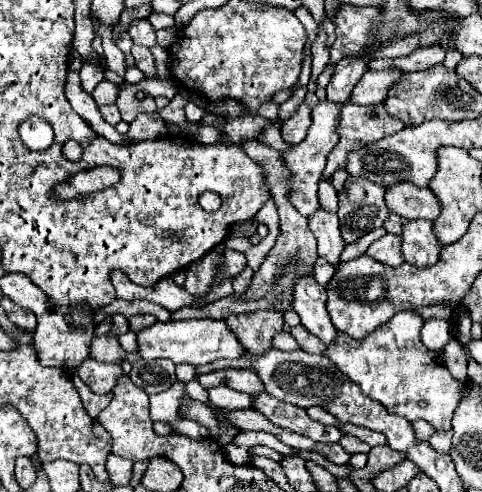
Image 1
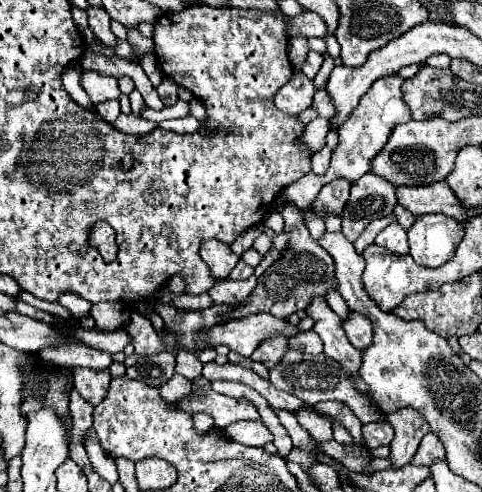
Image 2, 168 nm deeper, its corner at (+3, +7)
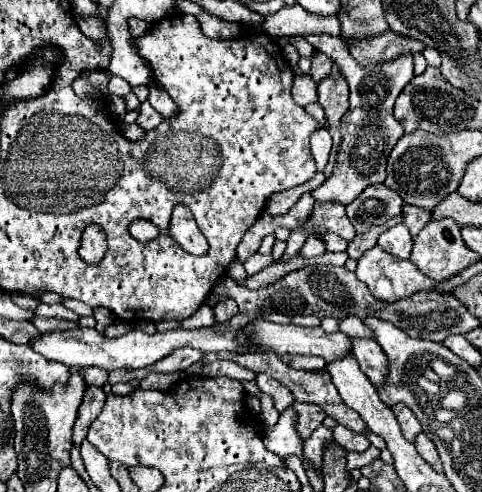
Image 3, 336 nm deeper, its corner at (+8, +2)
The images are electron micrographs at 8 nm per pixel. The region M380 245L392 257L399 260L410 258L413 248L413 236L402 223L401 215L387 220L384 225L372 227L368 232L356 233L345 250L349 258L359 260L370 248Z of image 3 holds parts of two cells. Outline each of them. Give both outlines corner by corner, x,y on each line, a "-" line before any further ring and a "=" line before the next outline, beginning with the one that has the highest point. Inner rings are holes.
401,215
395,216
391,220
387,220
384,225
372,227
368,232
364,233
356,233
354,239
350,241
345,250
349,254
349,258
353,258
354,260
359,260
370,248
373,248
377,245
378,237
385,230
389,228
393,228
398,224
402,223
=
403,223
393,226
385,230
380,237
378,237
377,245
381,246
392,257
399,260
407,260
410,258
413,248
413,236

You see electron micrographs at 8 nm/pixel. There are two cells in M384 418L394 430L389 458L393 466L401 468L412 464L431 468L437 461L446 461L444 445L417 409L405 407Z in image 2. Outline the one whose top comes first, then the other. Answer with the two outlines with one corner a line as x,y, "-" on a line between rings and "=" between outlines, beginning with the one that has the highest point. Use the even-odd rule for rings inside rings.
405,407
384,416
394,430
390,443
390,461
396,468
411,464
423,436
431,432
425,417
413,407
=
429,432
423,436
411,464
431,468
437,461
446,461
445,447
433,432

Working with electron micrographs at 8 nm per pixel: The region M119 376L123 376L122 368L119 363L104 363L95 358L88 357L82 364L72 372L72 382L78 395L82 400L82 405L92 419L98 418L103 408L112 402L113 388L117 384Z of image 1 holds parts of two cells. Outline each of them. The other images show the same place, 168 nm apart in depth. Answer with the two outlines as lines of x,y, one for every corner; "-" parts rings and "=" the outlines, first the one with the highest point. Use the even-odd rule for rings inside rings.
88,357
73,371
80,376
86,386
97,394
113,391
119,376
123,376
119,363
104,363
=
72,372
72,382
82,400
82,405
92,419
98,418
103,408
107,408
107,404
112,402
113,391
106,394
97,394
90,390
86,383
80,379
80,376
74,372

